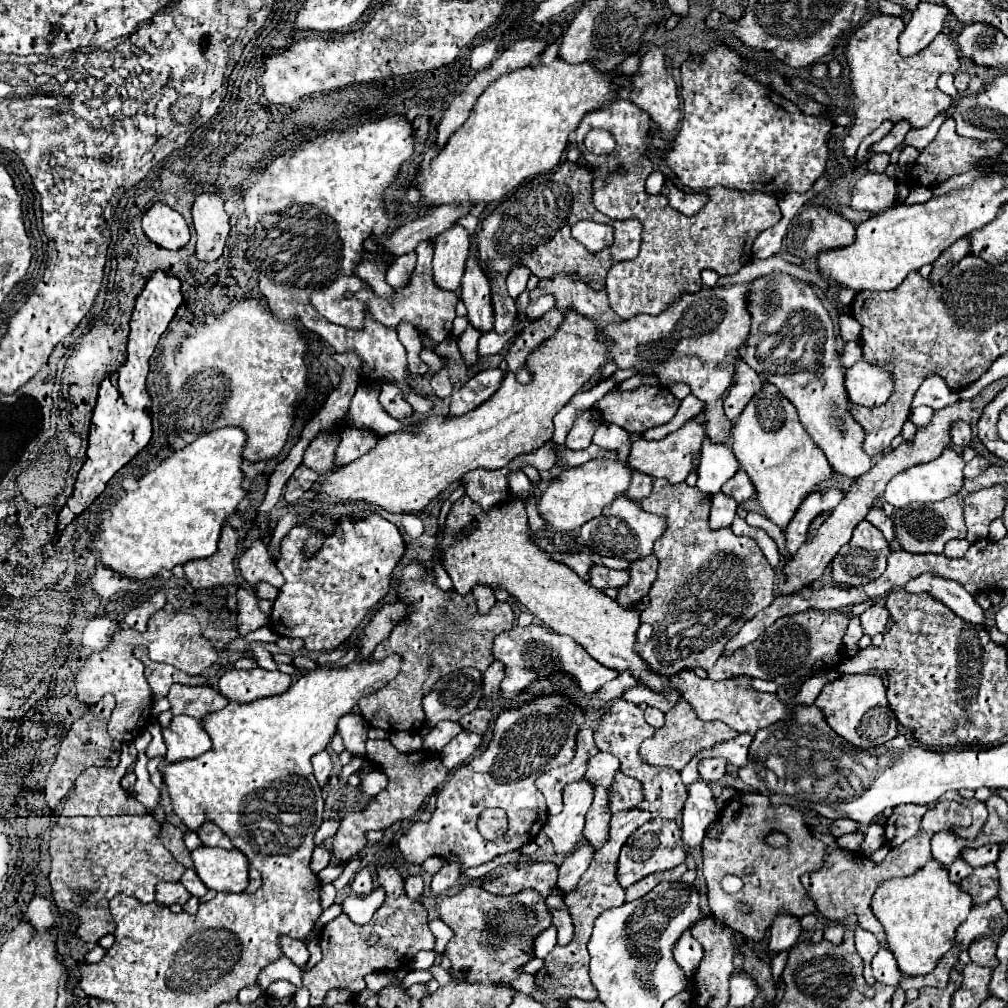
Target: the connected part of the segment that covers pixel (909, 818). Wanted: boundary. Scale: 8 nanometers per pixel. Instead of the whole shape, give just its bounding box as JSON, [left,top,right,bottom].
[884,804,928,848]

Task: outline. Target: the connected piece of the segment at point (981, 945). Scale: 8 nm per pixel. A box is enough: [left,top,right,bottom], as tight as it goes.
[968,938,998,968]

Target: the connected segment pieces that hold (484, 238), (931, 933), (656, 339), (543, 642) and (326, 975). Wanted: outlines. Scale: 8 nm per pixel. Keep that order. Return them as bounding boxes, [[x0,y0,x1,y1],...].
[[476,160,642,334],[870,860,972,976],[602,284,750,444],[492,624,618,700],[302,862,434,1006]]

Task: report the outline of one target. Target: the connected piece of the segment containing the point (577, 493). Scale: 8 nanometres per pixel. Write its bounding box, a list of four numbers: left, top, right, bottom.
[538,462,632,532]

